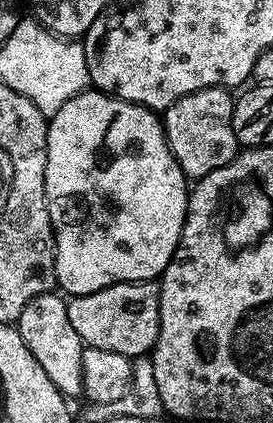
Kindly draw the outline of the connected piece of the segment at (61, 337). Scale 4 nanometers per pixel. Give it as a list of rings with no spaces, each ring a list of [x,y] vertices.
[[[55,290],[33,298],[25,306],[25,310],[21,310],[17,327],[21,338],[25,338],[25,346],[29,346],[29,354],[33,354],[33,358],[37,358],[41,370],[45,370],[45,374],[49,374],[49,382],[53,382],[53,386],[57,386],[59,393],[68,398],[82,397],[81,358],[85,345],[77,334],[77,330],[73,330],[73,326],[69,322],[67,300]]]

